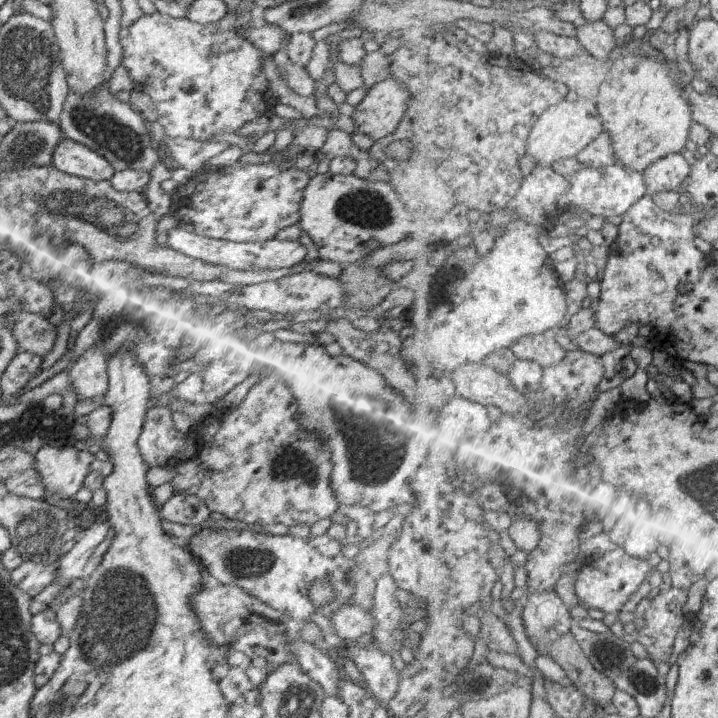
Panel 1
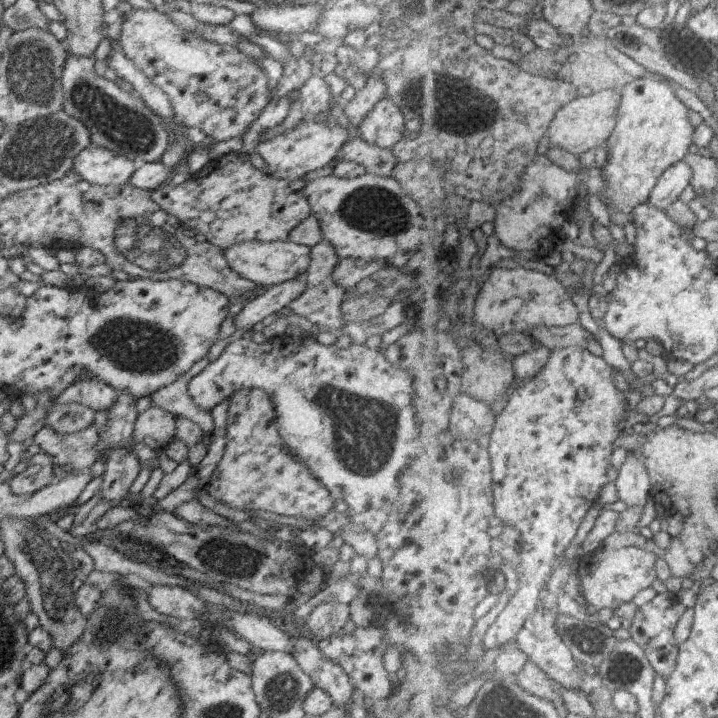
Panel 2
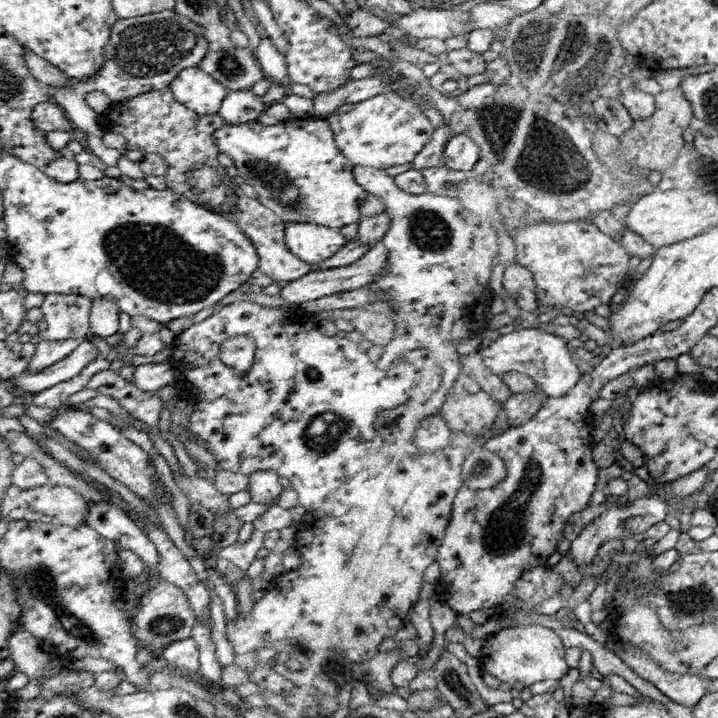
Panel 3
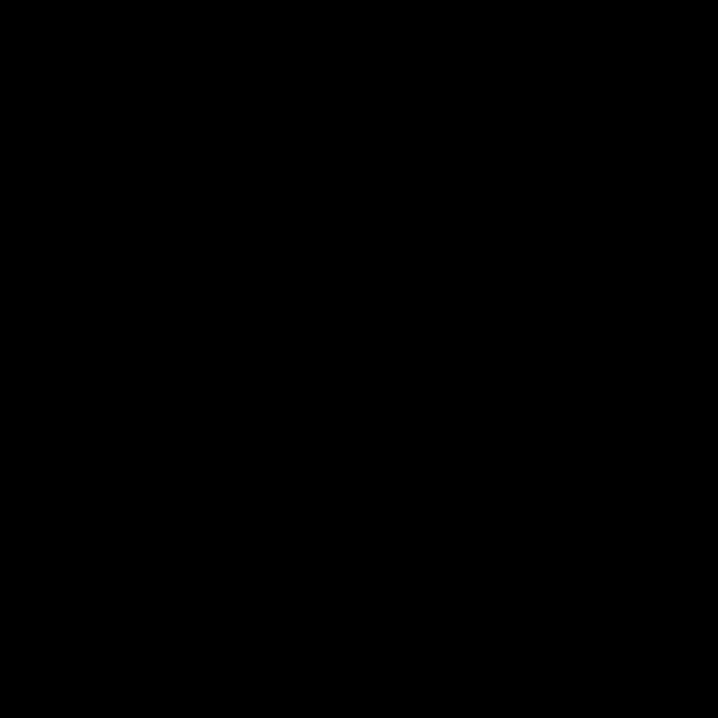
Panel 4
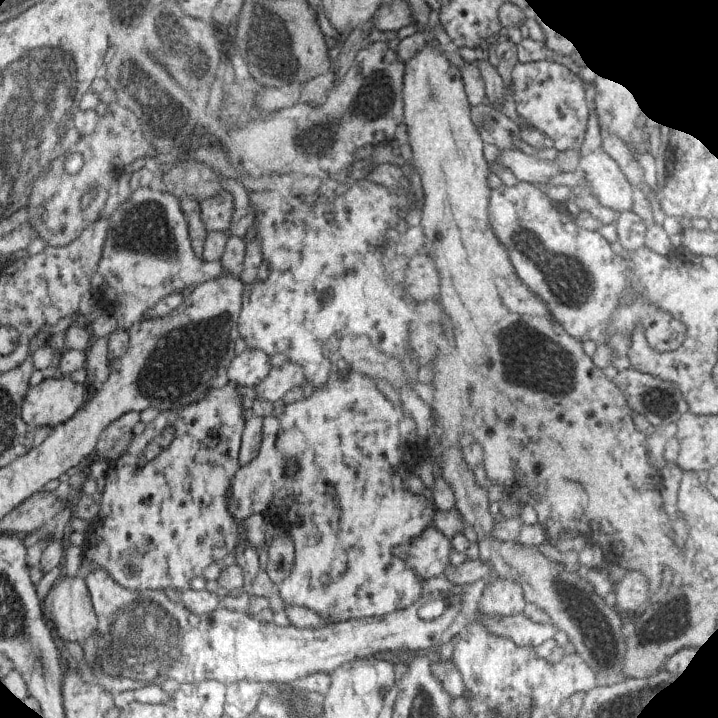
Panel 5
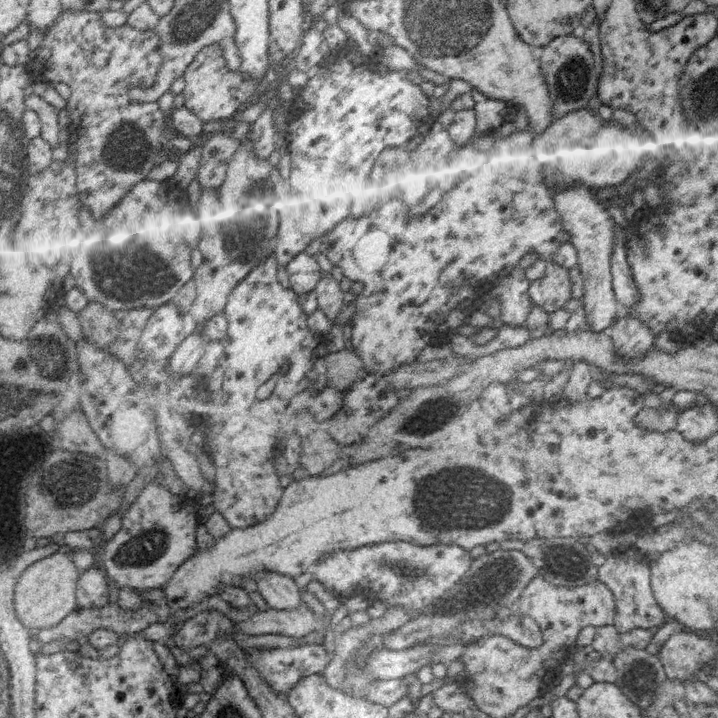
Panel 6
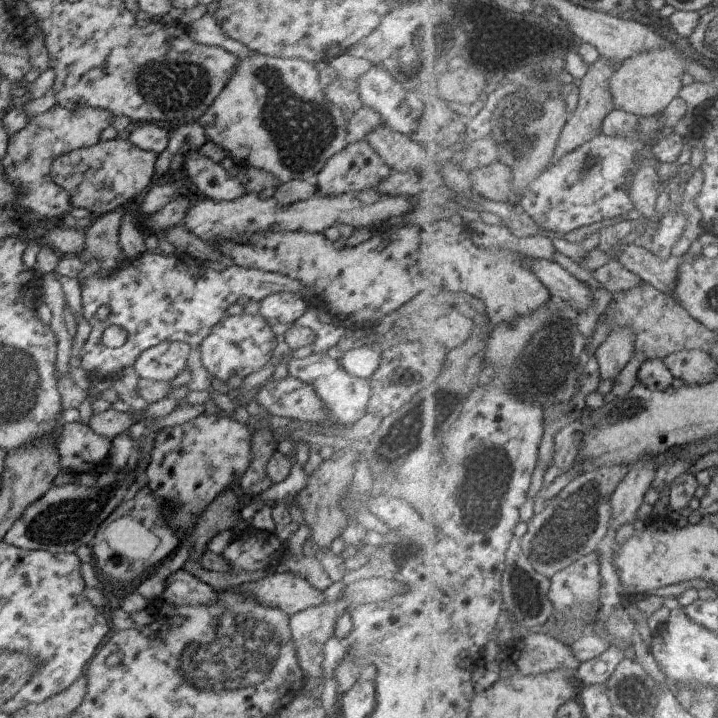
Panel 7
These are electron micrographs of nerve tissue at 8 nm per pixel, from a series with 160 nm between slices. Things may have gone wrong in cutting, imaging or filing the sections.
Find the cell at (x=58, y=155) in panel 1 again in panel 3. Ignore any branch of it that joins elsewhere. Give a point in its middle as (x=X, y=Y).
(x=193, y=88)

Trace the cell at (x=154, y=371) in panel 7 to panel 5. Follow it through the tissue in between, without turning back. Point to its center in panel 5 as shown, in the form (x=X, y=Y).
(x=349, y=511)

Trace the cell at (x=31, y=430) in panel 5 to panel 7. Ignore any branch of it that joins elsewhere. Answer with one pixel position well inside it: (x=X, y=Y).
(x=56, y=131)

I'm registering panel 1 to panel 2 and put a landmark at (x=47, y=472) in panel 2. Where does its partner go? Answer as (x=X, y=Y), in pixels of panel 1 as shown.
(x=54, y=475)

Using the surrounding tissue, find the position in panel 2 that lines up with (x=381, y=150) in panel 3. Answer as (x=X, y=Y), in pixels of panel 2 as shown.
(x=304, y=156)

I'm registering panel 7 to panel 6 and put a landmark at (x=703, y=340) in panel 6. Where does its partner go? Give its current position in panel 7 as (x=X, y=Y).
(x=288, y=703)

